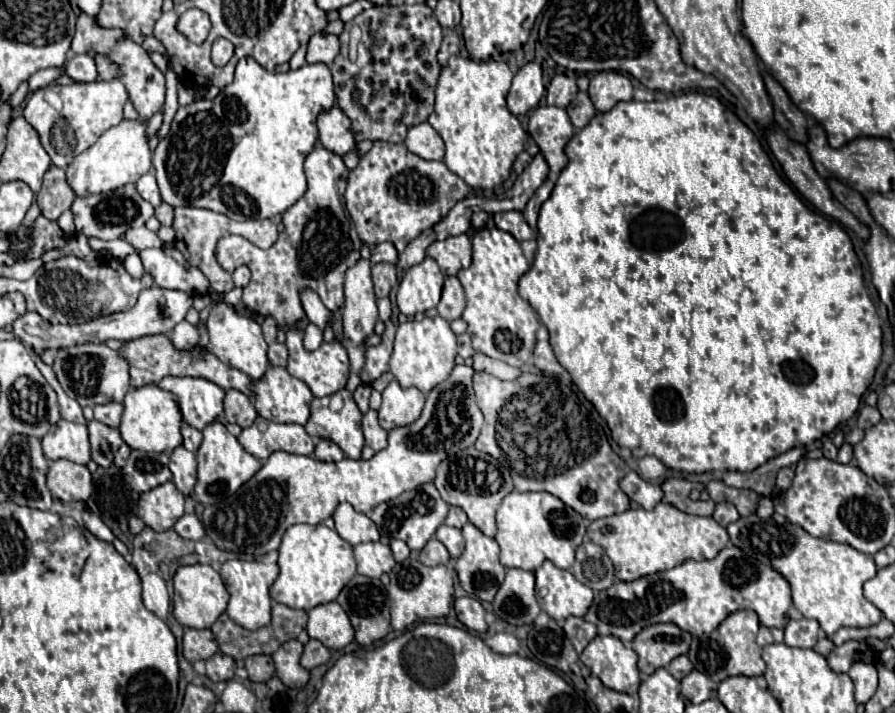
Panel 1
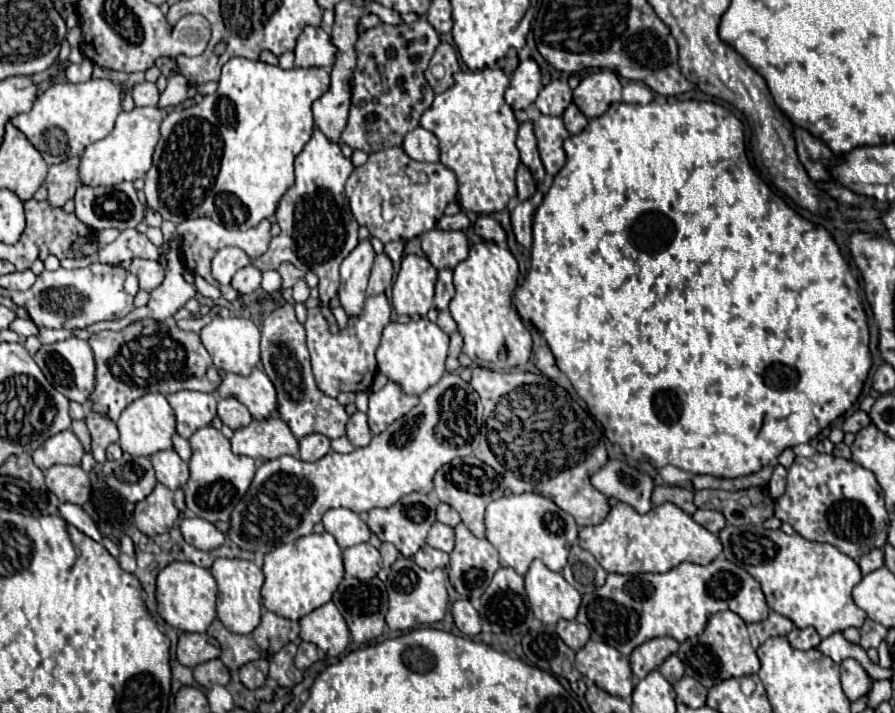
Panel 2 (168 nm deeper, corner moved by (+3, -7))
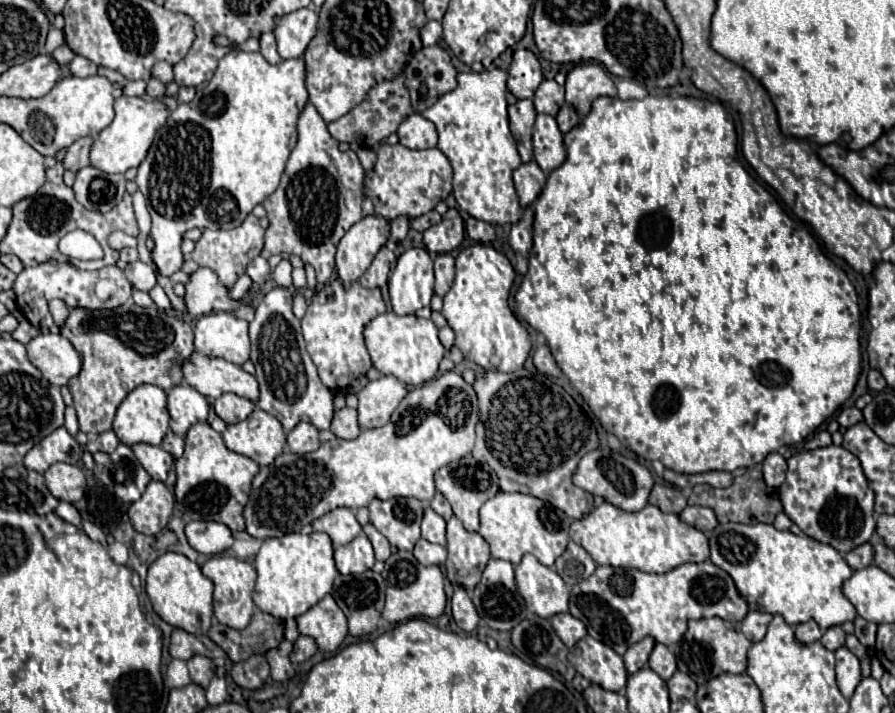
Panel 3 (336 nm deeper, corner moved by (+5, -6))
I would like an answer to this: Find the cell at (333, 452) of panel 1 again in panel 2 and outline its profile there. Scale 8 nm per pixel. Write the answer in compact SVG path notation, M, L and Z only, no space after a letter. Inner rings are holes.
M322 434L304 436L302 440L298 440L298 444L300 444L300 458L306 462L314 462L314 460L326 456L330 450L330 440Z

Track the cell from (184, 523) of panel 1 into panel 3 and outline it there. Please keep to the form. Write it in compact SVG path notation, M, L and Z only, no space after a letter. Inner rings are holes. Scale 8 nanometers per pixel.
M190 521L186 523L186 539L188 543L204 555L216 555L232 547L234 539L228 527L212 521Z

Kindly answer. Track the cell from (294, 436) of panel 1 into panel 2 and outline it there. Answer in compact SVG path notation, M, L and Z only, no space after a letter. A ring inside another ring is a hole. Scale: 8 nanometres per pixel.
M278 416L252 420L248 426L234 432L230 442L234 454L244 454L258 462L274 460L284 454L298 456L298 440L290 432L288 424Z

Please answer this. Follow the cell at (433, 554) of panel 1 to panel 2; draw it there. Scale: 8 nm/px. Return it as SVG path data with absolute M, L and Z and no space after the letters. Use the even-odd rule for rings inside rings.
M424 544L416 556L414 556L416 564L424 570L434 570L434 568L446 568L448 566L448 554L442 552L442 550L436 550L428 544Z

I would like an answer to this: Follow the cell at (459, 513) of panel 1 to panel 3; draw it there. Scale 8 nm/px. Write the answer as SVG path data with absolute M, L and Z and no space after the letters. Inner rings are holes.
M436 493L436 495L434 495L434 499L430 501L430 507L432 507L440 517L444 517L446 521L454 515L454 513L452 513L450 503L448 503L448 501L444 499L444 495L440 495L440 493Z

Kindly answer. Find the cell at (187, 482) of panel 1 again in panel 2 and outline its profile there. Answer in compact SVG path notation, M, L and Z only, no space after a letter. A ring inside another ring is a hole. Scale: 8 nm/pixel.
M174 450L156 452L150 456L150 462L156 470L156 480L168 486L170 490L182 488L190 476L188 464Z

